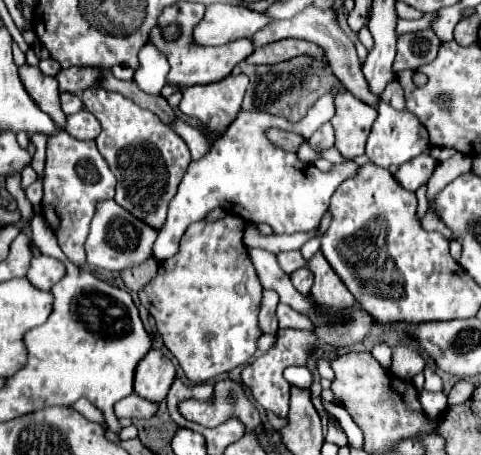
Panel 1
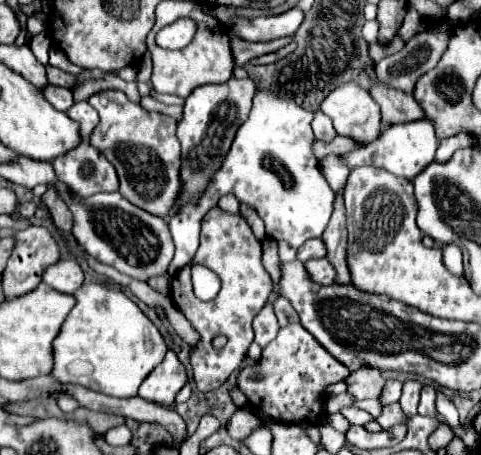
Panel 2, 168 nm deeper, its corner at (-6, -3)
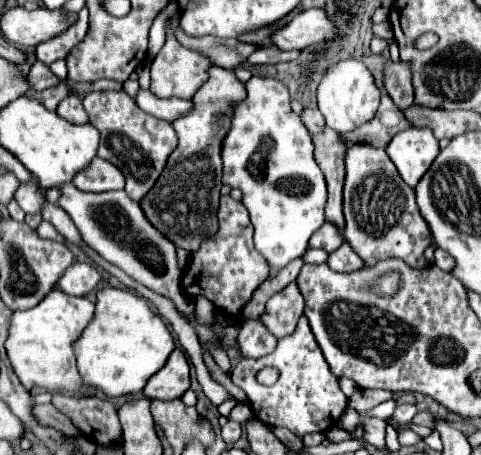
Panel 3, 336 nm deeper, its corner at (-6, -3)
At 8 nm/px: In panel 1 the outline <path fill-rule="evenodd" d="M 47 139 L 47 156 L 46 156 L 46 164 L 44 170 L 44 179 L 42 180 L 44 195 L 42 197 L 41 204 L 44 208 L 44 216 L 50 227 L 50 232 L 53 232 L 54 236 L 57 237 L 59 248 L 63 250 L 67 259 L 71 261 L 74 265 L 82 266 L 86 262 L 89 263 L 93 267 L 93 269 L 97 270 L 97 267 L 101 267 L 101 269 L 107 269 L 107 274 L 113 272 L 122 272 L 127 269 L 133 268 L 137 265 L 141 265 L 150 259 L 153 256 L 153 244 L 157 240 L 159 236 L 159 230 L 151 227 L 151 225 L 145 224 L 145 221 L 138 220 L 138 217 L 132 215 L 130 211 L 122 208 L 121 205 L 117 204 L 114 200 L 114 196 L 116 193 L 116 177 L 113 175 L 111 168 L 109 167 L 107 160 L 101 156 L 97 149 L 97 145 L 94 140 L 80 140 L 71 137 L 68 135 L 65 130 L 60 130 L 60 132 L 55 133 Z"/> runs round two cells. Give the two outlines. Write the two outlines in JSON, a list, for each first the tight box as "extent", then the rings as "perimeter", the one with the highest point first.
[{"extent":[41,130,116,265],"perimeter":[[[65,130],[47,139],[47,156],[42,180],[44,195],[41,204],[44,216],[57,237],[59,248],[74,265],[86,263],[84,243],[89,235],[89,225],[95,216],[96,204],[101,200],[114,199],[116,177],[107,160],[101,156],[94,140],[80,140]]]},{"extent":[84,199,158,274],"perimeter":[[[114,199],[101,200],[96,204],[95,216],[89,225],[89,235],[84,243],[86,262],[95,270],[97,267],[107,269],[107,274],[120,273],[150,259],[158,236],[158,229],[138,220],[138,217],[122,208]]]}]

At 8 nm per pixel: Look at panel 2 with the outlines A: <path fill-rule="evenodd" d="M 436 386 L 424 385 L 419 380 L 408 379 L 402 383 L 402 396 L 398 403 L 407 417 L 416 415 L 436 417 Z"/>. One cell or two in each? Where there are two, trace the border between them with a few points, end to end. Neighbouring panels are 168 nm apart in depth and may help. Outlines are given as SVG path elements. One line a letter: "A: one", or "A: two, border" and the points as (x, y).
A: two, border (422, 386), (417, 405), (418, 414)

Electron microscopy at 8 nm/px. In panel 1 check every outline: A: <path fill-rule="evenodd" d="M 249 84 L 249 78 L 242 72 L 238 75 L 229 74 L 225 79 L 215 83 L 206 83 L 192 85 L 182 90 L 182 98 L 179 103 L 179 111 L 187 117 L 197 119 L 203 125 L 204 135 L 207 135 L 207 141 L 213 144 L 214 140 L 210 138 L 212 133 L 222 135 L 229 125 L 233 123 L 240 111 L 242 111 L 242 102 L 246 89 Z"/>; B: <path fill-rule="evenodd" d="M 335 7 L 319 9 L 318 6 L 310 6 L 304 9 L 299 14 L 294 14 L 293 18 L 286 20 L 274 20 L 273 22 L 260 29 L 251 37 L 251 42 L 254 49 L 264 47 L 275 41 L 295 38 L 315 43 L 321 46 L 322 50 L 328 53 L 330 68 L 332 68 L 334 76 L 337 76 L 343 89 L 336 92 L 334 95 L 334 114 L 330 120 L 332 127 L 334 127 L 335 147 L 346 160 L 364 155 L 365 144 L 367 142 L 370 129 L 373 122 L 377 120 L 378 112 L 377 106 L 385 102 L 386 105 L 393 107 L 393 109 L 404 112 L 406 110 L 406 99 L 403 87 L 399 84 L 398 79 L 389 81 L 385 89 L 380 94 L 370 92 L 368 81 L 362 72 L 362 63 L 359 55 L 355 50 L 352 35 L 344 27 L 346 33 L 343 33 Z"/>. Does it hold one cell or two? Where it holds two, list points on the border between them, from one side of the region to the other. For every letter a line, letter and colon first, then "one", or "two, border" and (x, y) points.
A: one
B: two, border (343, 89), (350, 91), (375, 108)

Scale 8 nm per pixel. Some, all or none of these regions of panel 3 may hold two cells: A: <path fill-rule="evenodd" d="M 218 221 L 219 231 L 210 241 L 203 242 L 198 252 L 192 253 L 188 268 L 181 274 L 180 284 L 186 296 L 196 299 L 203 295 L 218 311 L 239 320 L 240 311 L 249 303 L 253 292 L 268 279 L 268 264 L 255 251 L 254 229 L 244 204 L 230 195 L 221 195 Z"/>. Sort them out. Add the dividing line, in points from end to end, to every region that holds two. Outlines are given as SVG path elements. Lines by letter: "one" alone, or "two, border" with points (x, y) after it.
A: one

